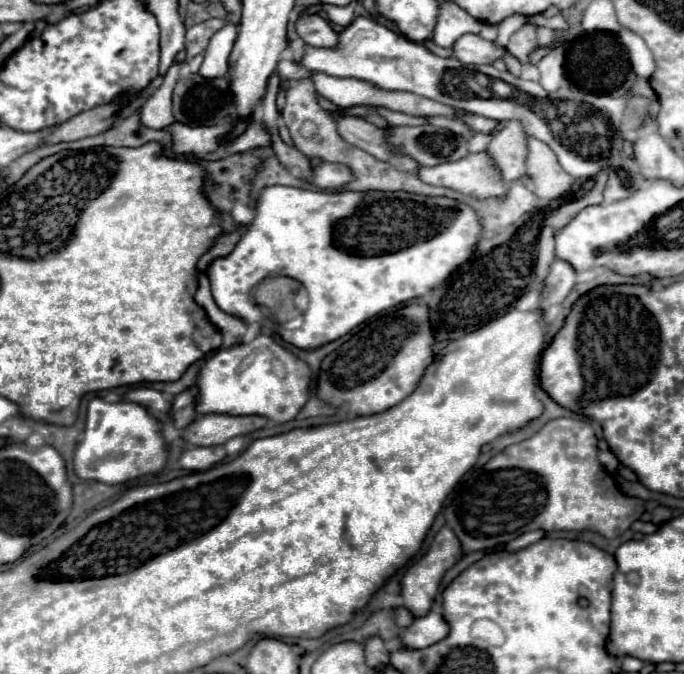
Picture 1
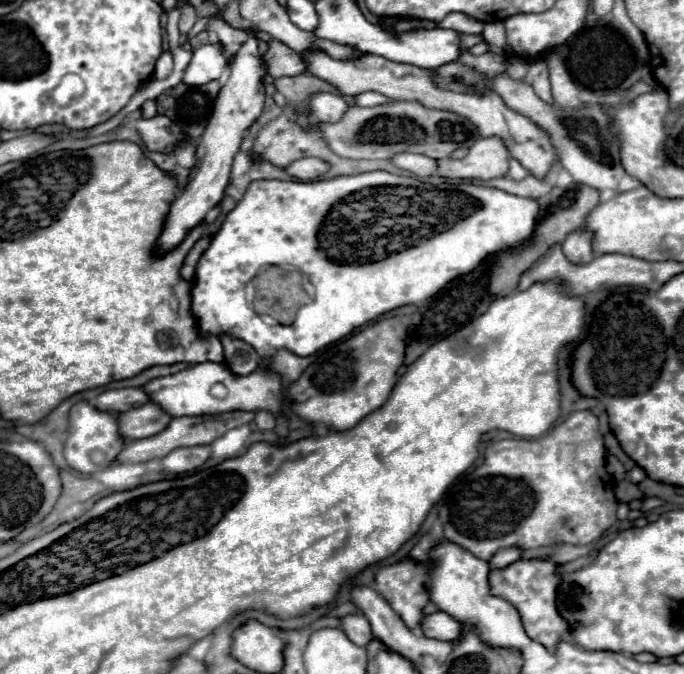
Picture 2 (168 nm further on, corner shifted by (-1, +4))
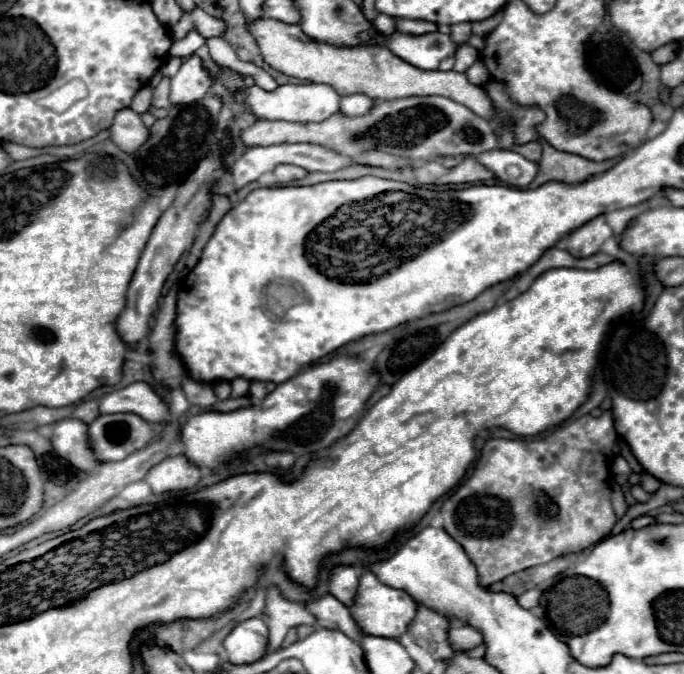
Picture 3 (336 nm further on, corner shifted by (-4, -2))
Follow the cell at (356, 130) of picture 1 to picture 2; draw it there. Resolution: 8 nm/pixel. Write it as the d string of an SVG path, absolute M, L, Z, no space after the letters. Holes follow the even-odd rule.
M322 92L310 98L310 112L312 112L312 118L318 122L338 122L346 114L346 110L348 110L348 104L340 96Z

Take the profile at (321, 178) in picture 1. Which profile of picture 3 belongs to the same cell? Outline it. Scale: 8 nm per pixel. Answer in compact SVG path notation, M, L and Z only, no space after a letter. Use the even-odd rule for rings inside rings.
M279 164L275 170L273 170L273 176L275 176L275 184L289 184L289 182L295 182L295 180L301 180L305 178L305 170L299 168L299 166L293 166L293 164Z

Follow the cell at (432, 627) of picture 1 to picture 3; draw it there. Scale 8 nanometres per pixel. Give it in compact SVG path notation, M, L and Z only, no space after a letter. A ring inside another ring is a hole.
M455 626L455 632L451 632L451 640L455 640L455 648L471 650L483 642L483 634L473 626Z

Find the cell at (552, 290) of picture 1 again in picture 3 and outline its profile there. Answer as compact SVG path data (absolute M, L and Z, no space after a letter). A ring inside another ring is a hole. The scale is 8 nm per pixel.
M599 214L597 218L589 220L581 228L573 230L569 236L565 236L557 246L571 252L575 258L587 258L599 252L601 244L613 236L613 230L605 224L605 216Z

